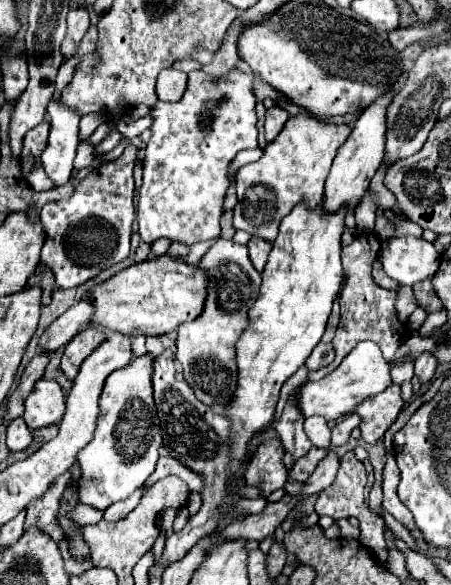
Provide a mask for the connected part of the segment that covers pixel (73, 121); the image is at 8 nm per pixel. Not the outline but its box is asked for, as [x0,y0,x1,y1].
[40,101,80,187]

